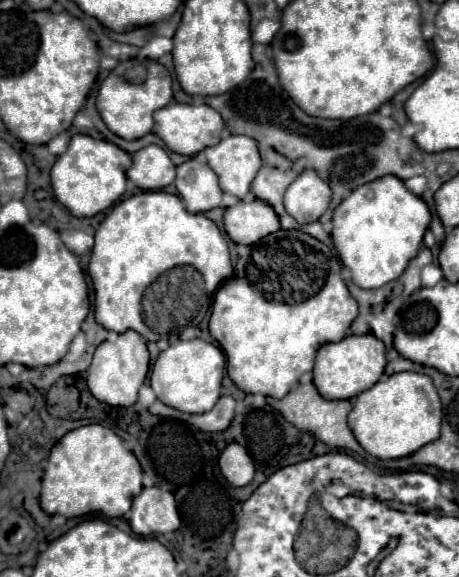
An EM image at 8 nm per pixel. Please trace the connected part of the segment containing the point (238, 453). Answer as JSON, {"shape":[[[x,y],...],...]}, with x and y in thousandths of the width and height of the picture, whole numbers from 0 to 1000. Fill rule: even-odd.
{"shape":[[[501,768],[484,789],[479,789],[479,816],[484,823],[510,841],[510,844],[532,844],[549,834],[553,827],[553,806],[549,795],[540,792],[536,778],[519,768]]]}

